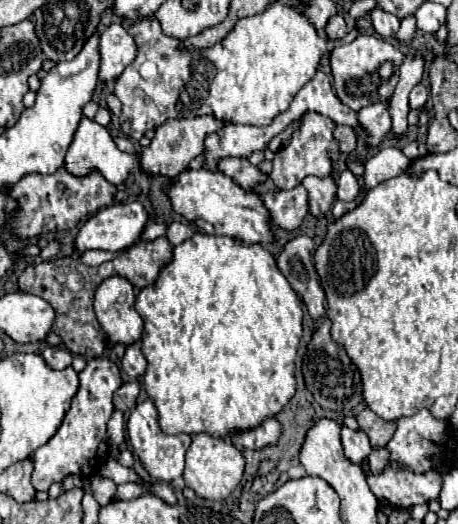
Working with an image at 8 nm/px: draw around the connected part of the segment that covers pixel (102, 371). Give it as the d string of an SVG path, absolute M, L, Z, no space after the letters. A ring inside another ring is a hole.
M93 358L87 362L85 370L79 372L79 390L71 402L69 412L63 418L63 424L55 432L55 436L43 444L33 454L33 486L41 490L49 490L53 482L63 482L69 474L91 476L107 462L107 420L113 414L113 394L121 388L123 380L119 368L109 358Z

